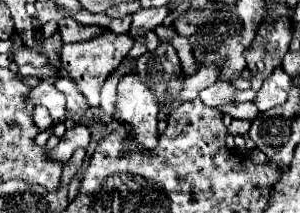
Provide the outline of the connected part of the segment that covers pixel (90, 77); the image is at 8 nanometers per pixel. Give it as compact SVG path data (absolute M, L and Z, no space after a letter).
M105 32L103 36L97 36L87 42L77 42L77 44L63 44L61 52L61 62L63 68L69 72L69 76L77 82L81 94L87 98L89 106L99 106L99 90L109 78L109 74L123 62L123 58L129 54L131 46L135 40L131 40L129 34L115 34L115 32Z

